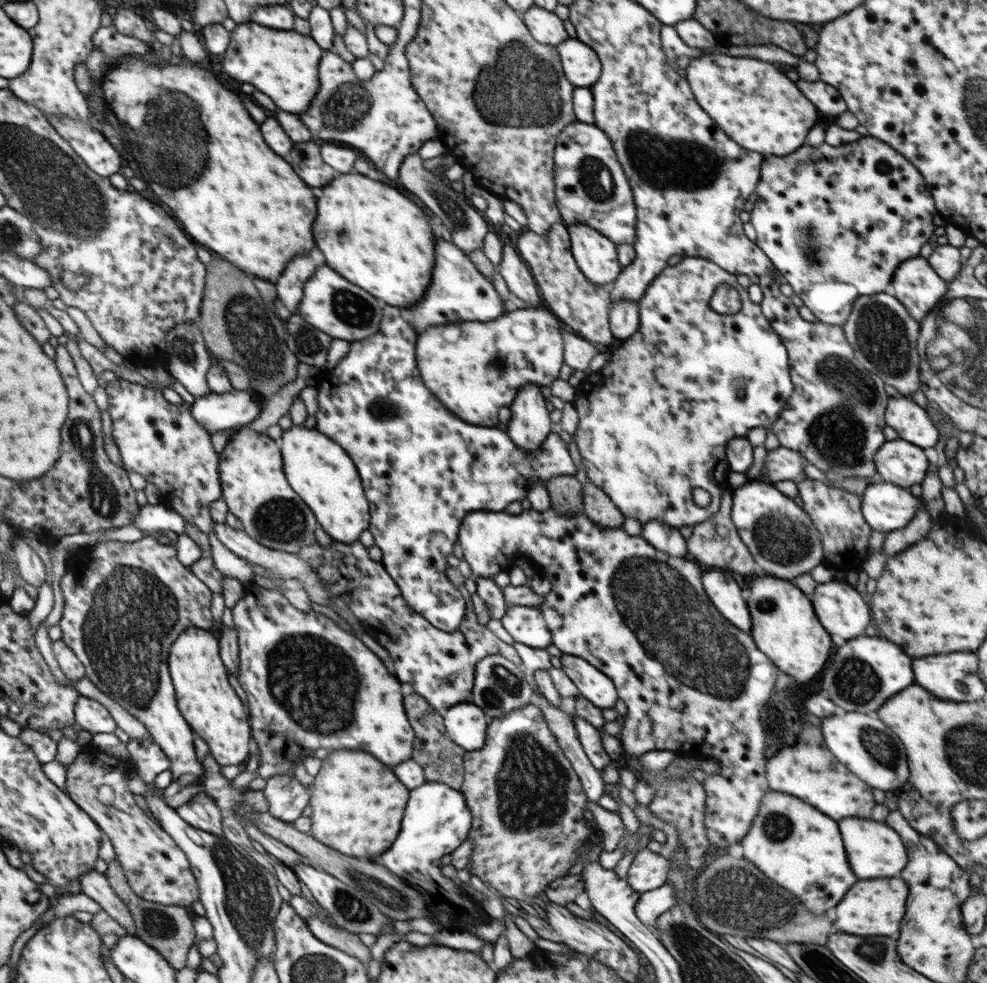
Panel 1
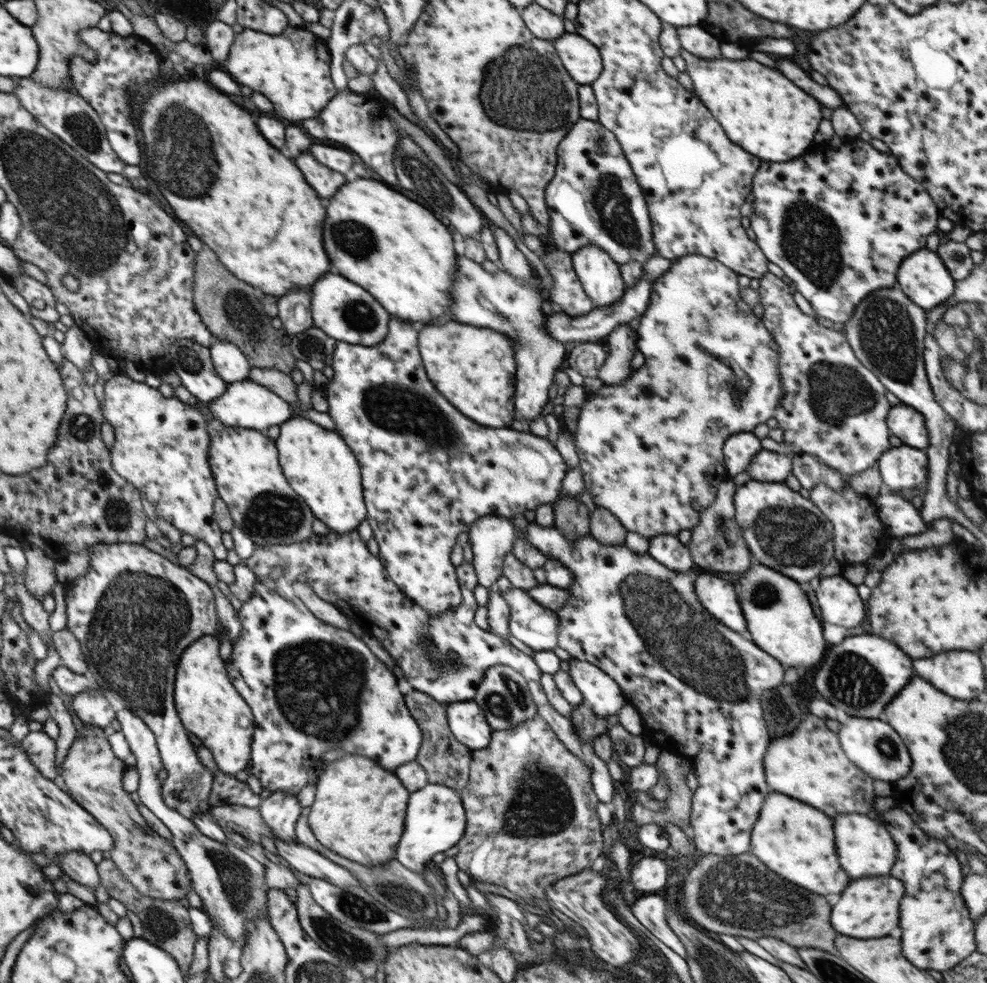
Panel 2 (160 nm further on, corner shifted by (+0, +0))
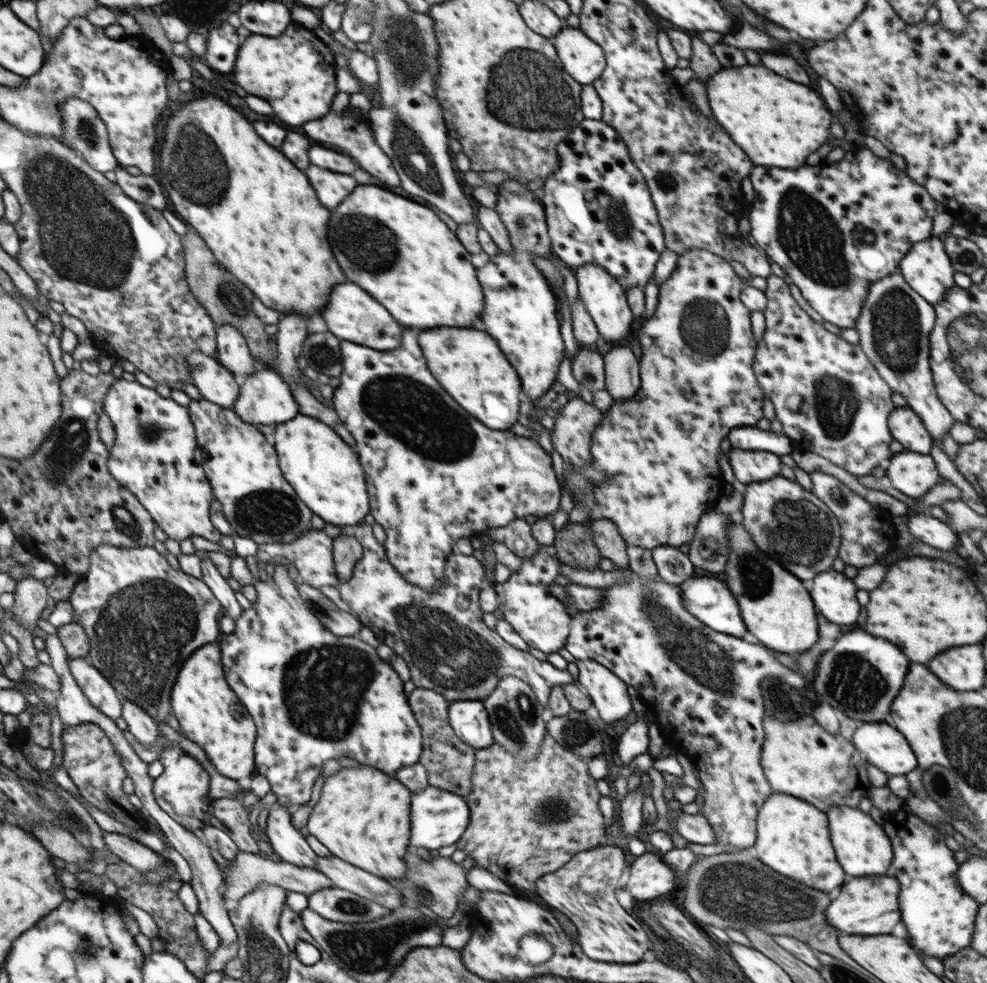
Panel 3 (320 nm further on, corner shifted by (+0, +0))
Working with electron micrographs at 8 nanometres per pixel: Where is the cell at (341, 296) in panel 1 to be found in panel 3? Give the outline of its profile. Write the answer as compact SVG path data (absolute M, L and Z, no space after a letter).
M338 284L332 290L330 304L322 312L328 331L341 341L350 341L356 344L373 348L376 351L392 351L401 345L402 328L400 324L388 314L386 308L382 308L372 296L368 296L364 290L360 290L356 284Z

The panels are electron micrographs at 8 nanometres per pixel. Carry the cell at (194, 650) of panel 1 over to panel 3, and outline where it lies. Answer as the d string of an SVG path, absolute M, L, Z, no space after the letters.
M218 641L194 651L179 672L171 692L171 711L178 719L183 736L204 749L221 776L238 781L255 775L256 725L225 679Z

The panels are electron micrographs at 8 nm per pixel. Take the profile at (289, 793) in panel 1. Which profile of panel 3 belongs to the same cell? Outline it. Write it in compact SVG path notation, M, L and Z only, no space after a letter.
M278 802L270 806L265 833L268 835L268 839L270 839L269 846L271 851L274 851L284 862L295 864L300 868L315 868L317 855L312 851L300 830L292 824L290 808L286 808Z

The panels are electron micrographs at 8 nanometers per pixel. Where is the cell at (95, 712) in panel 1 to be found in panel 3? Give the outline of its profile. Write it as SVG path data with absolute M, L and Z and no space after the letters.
M69 657L67 661L72 676L88 700L91 700L92 706L114 720L120 718L122 699L107 677L90 662L89 658Z

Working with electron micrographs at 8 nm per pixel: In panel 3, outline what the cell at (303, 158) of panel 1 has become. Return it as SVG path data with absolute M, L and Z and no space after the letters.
M314 164L306 170L306 174L308 174L310 184L314 186L314 190L318 194L318 200L330 210L336 208L358 186L358 182L352 176L328 172L328 170L322 170Z

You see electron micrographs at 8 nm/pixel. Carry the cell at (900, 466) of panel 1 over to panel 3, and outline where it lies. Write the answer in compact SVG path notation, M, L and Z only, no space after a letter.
M908 450L893 454L885 470L893 488L912 498L923 497L938 482L938 469L928 454Z

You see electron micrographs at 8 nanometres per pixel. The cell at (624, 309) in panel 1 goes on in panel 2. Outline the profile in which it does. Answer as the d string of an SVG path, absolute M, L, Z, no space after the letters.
M625 323L608 335L608 356L598 376L603 384L623 384L631 377L631 362L637 347L635 329L635 323Z

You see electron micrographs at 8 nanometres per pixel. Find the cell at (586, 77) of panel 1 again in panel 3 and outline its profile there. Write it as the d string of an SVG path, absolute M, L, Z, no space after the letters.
M564 23L554 35L554 46L563 69L581 85L591 85L607 65L604 51L582 30Z

